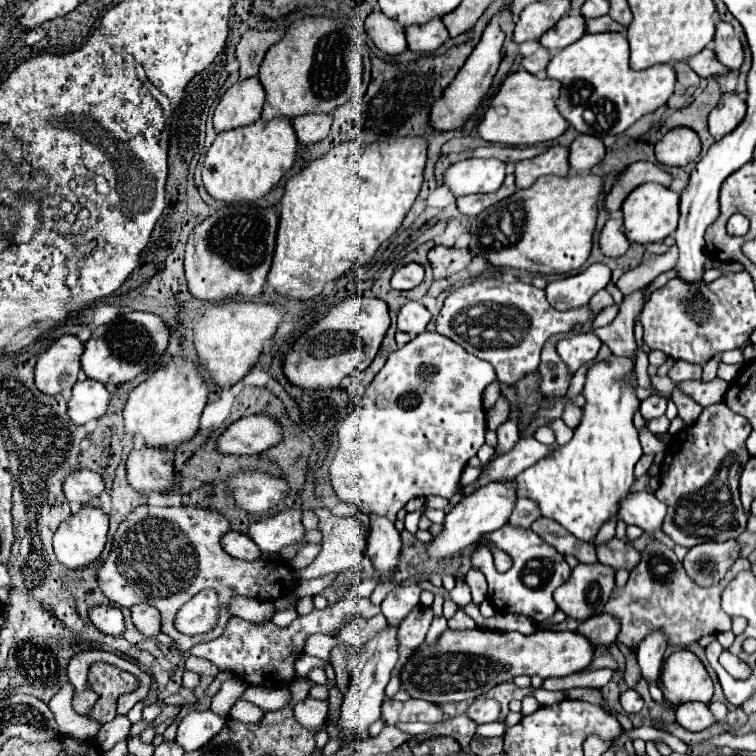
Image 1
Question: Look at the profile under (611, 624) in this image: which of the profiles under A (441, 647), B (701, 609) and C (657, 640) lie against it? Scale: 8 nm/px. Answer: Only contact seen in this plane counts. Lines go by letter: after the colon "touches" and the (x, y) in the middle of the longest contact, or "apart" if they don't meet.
A: touches (587, 637)
B: touches (618, 620)
C: apart

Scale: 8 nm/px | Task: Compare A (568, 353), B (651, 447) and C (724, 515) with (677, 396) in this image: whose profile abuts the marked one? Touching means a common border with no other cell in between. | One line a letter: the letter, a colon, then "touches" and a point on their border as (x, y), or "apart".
A: apart
B: apart
C: touches (697, 418)

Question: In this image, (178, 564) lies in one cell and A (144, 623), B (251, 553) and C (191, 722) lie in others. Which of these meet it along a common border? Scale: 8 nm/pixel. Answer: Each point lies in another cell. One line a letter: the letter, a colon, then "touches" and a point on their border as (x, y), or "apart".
A: touches (152, 606)
B: touches (230, 554)
C: apart

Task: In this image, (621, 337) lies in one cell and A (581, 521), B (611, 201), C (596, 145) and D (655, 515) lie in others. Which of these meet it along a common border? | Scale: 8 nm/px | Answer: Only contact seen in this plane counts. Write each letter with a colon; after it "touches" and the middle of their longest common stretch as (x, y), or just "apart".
A: touches (623, 357)
B: apart
C: apart
D: apart

